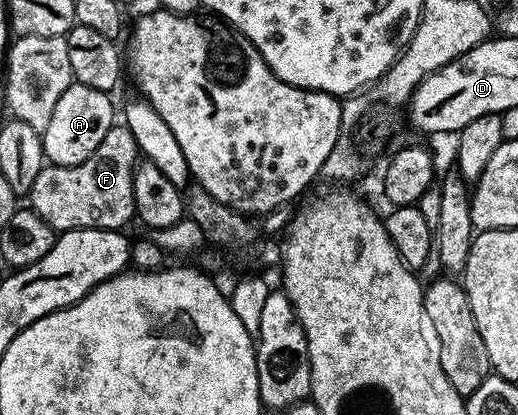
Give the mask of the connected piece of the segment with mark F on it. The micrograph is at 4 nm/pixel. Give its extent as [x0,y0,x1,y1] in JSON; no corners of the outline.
[26,124,138,231]

